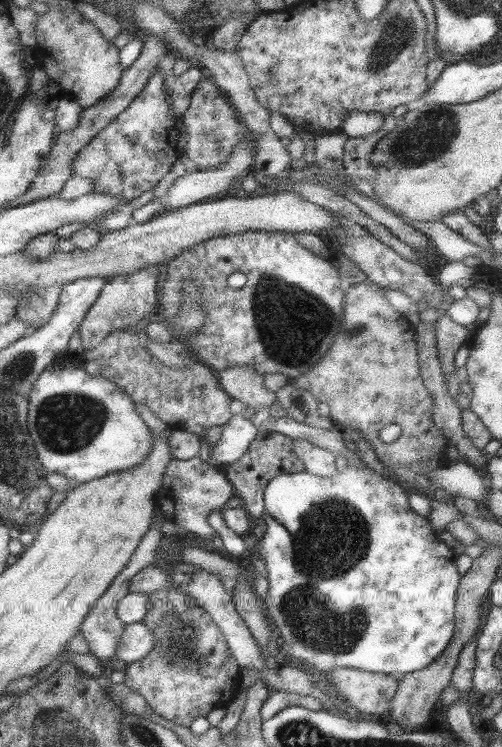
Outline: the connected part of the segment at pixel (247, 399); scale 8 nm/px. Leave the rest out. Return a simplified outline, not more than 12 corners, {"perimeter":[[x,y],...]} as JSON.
{"perimeter":[[247,365],[215,372],[218,386],[247,409],[269,407],[274,392]]}

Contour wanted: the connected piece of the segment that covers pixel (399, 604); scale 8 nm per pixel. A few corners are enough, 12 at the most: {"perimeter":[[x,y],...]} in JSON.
{"perimeter":[[347,463],[263,488],[290,664],[415,673],[451,640],[453,550]]}

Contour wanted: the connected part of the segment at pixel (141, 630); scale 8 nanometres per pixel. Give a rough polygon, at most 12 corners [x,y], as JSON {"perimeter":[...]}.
{"perimeter":[[142,622],[125,625],[117,638],[114,660],[137,662],[153,648]]}

